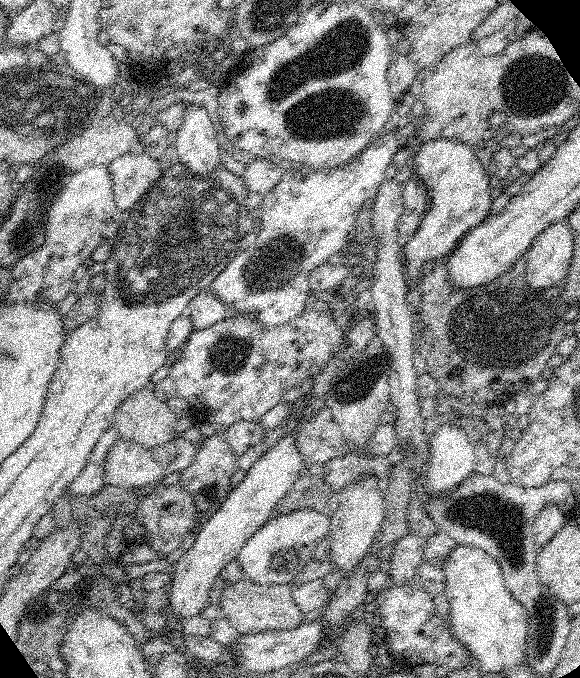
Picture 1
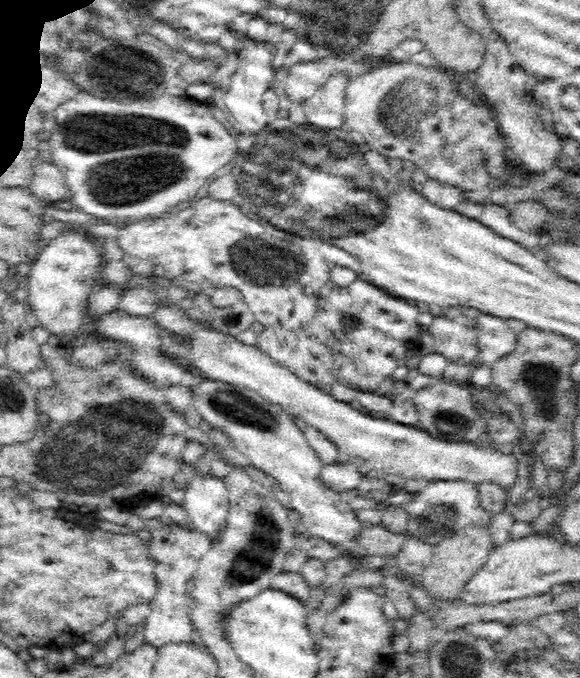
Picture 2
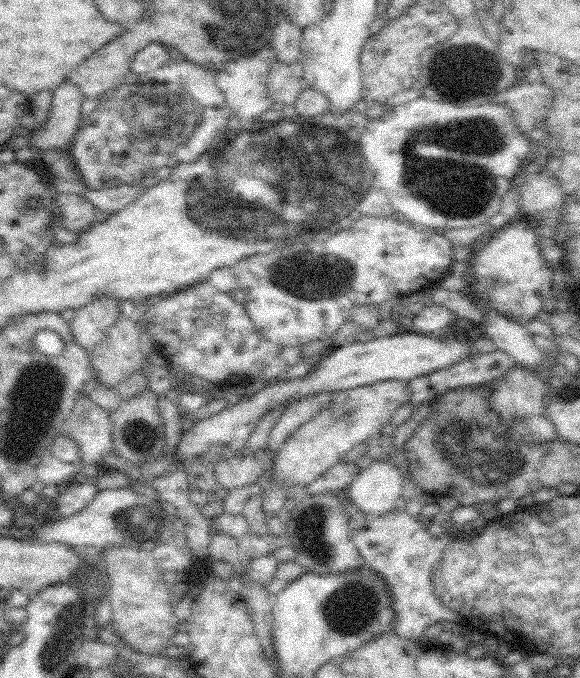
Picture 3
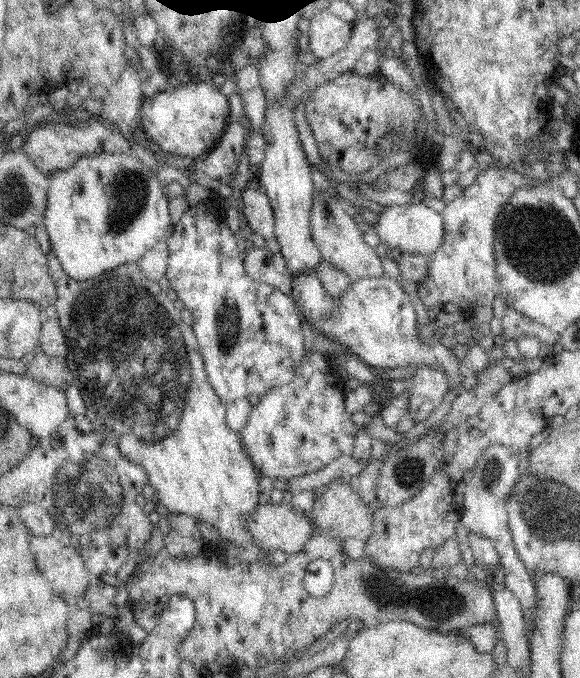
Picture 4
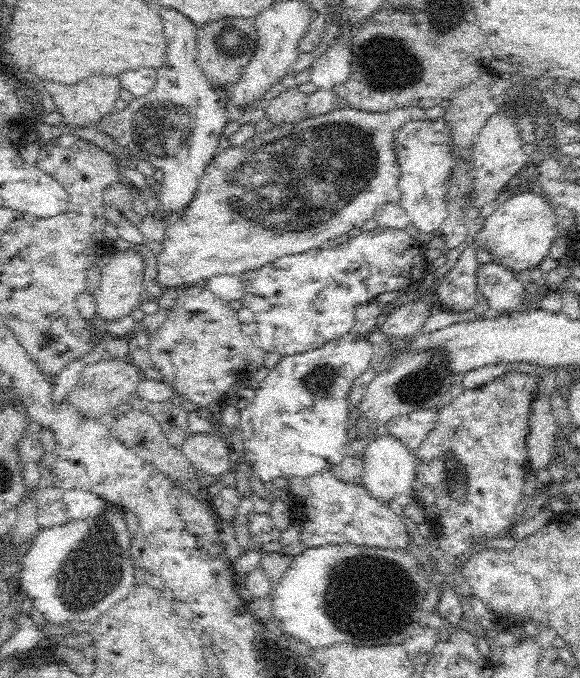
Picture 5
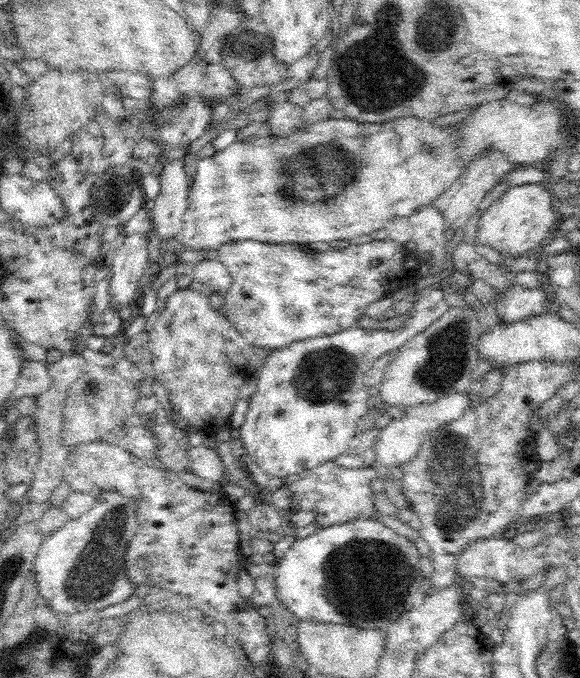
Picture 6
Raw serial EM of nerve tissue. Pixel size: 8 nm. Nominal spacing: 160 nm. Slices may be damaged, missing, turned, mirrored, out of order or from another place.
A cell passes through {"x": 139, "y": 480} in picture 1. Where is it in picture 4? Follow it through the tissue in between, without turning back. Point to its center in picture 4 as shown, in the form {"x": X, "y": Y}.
{"x": 272, "y": 526}

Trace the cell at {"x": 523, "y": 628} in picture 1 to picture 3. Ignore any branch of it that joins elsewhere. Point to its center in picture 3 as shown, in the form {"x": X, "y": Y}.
{"x": 319, "y": 616}

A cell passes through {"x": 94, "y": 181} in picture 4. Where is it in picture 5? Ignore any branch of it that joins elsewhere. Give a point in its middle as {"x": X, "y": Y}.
{"x": 424, "y": 148}

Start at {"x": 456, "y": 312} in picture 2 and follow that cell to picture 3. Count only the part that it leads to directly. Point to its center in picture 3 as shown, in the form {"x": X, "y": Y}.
{"x": 119, "y": 355}

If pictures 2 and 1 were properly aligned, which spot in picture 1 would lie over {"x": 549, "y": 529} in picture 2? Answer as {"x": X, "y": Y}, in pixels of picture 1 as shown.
{"x": 189, "y": 645}

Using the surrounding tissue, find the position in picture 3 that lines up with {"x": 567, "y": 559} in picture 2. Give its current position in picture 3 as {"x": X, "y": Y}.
{"x": 13, "y": 560}

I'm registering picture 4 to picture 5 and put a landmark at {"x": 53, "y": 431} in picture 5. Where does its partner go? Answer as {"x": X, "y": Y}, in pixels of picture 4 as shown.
{"x": 405, "y": 564}

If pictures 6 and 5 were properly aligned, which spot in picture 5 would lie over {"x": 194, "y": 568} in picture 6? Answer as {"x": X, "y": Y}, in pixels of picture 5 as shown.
{"x": 189, "y": 573}

